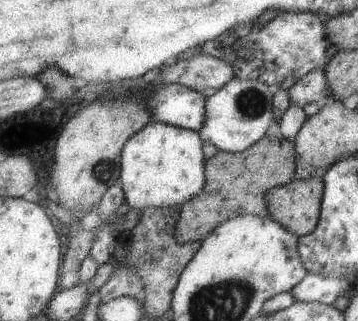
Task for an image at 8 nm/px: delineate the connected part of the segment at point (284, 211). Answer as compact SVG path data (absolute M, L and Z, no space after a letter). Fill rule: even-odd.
M308 178L305 180L294 179L286 185L268 190L267 202L269 203L270 217L300 237L311 234L321 218L321 205L325 189L326 184L322 178Z

